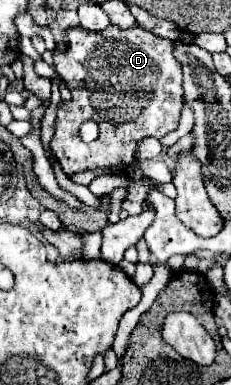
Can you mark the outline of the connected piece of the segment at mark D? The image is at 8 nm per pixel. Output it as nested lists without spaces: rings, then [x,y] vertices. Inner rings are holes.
[[[109,25],[107,29],[93,33],[83,27],[73,27],[67,33],[69,49],[65,55],[53,53],[55,69],[71,89],[71,101],[61,101],[57,111],[57,129],[51,139],[51,151],[59,159],[67,175],[75,175],[89,169],[107,167],[111,173],[123,173],[127,169],[127,157],[133,159],[135,143],[143,137],[157,137],[177,129],[183,109],[183,73],[179,61],[173,57],[173,41],[161,39],[141,27],[119,29]],[[87,119],[99,125],[99,137],[93,143],[79,145],[79,127]]]

